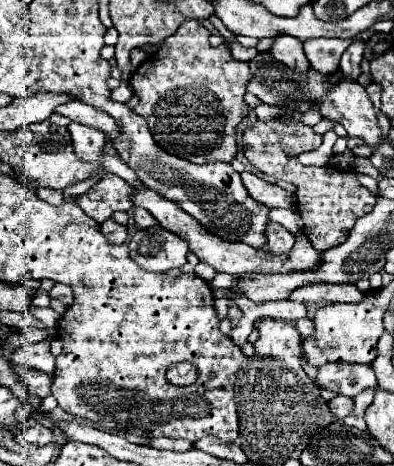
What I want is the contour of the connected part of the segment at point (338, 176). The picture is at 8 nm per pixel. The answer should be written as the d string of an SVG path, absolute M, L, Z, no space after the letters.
M278 121L254 123L244 133L244 155L264 175L286 179L296 185L296 207L304 221L304 235L310 239L316 251L330 249L346 241L356 219L370 213L376 197L358 181L358 171L334 171L332 167L306 167L298 161L298 155L320 147L322 135L302 123L284 125Z

